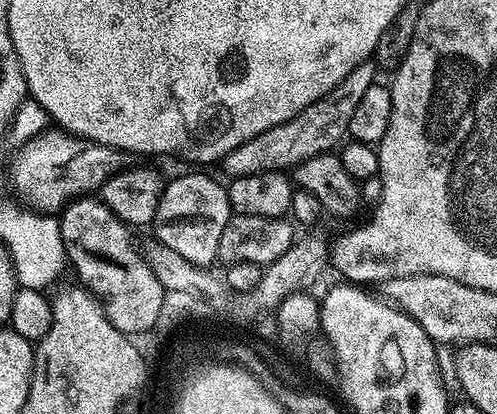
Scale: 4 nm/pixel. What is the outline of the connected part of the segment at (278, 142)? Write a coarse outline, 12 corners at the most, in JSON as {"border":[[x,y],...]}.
{"border":[[358,64],[301,114],[223,157],[234,179],[332,152],[378,64]]}

